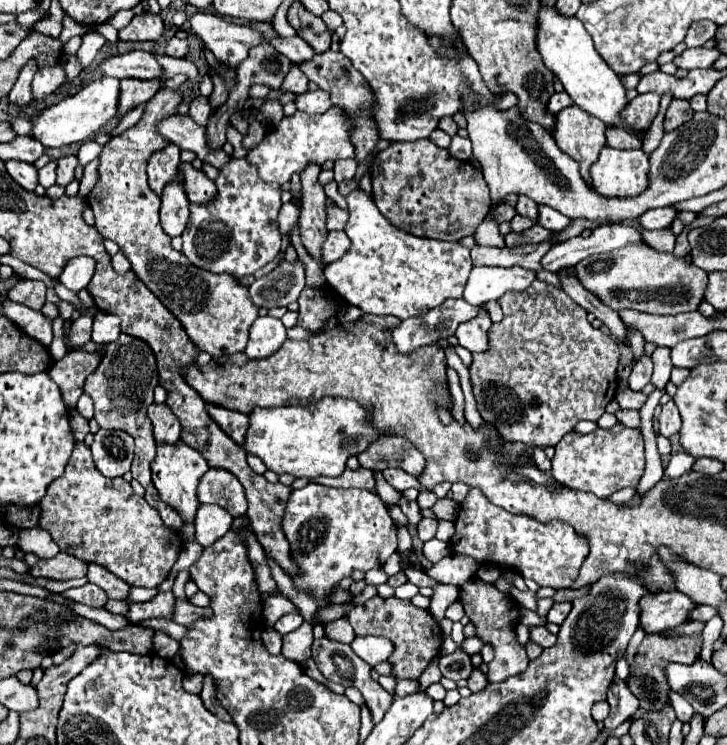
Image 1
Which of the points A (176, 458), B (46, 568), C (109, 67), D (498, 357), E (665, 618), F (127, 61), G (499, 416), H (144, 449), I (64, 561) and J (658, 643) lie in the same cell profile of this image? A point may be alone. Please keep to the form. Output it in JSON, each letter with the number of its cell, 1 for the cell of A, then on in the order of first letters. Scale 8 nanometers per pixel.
{"A":1,"B":2,"C":3,"D":4,"E":5,"F":3,"G":4,"H":6,"I":2,"J":7}

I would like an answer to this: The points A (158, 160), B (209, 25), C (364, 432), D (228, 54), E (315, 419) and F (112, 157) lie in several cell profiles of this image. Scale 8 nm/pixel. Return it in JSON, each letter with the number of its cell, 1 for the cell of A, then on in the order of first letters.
{"A":1,"B":2,"C":3,"D":2,"E":3,"F":4}

